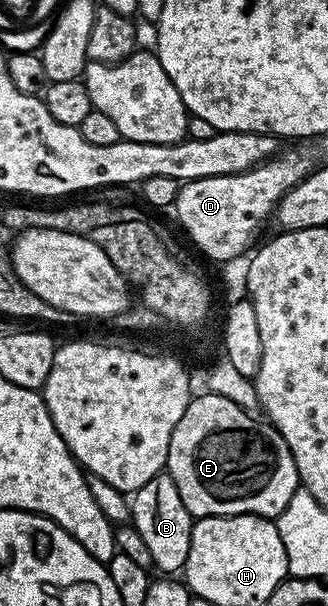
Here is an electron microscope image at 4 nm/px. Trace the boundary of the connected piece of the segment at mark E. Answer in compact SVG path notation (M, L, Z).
M218 394L193 396L182 414L182 422L174 426L168 447L166 474L178 486L182 502L193 518L201 516L266 516L275 518L290 506L296 489L301 487L298 466L290 454L290 446L271 423L259 424L253 413Z

